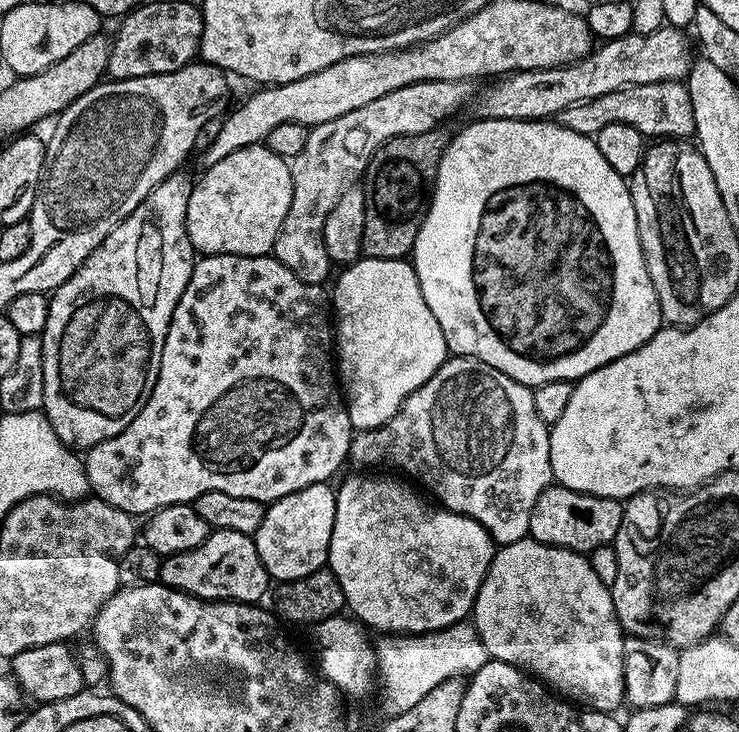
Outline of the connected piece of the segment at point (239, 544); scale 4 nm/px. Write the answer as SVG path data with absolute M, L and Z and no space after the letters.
M221 528L209 531L206 542L202 542L202 546L194 546L194 550L163 557L160 562L158 580L168 588L203 600L233 600L239 604L260 604L263 596L268 592L268 584L270 585L270 577L266 566L262 566L262 558L256 549L255 539L246 534L238 534L238 530L222 530Z

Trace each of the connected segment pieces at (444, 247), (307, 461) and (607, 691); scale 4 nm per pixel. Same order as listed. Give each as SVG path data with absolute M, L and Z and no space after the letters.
M498 118L497 120L481 120L473 119L473 124L468 124L460 133L453 135L449 139L446 150L442 154L442 158L438 162L438 174L436 175L436 186L430 193L430 203L427 205L424 213L424 221L418 230L418 238L414 242L410 253L410 263L416 270L416 277L422 286L422 298L426 298L426 306L430 306L430 314L434 314L434 318L438 318L438 326L442 326L442 334L448 343L449 353L458 356L468 356L471 360L481 360L486 362L486 366L494 366L494 370L502 370L502 374L506 374L510 378L514 378L514 382L519 384L527 384L529 388L537 388L542 382L558 382L559 380L571 380L573 382L582 379L586 374L590 374L594 370L598 370L602 366L606 366L610 362L614 362L618 358L622 358L622 354L630 354L634 350L638 350L638 346L650 339L655 332L660 331L662 327L662 317L660 307L658 306L658 298L654 290L654 282L650 282L650 274L646 270L646 262L642 254L642 246L638 238L638 222L634 214L634 202L632 201L632 189L629 181L618 174L618 170L613 170L610 162L606 162L606 158L602 158L602 150L598 150L595 139L590 136L583 136L574 130L570 130L566 125L557 122L555 119L546 120L507 120L506 118Z
M271 254L201 255L190 274L190 282L186 282L186 290L182 290L182 298L178 298L178 306L174 306L172 324L168 327L166 342L162 346L158 382L154 382L154 390L146 406L140 411L138 418L134 418L134 422L130 422L130 426L122 430L122 434L87 449L83 457L91 495L127 512L133 518L144 518L157 512L159 508L192 504L210 490L234 494L234 498L254 498L261 502L271 502L286 494L294 494L306 486L331 481L331 476L348 460L354 429L348 417L348 405L344 403L338 383L338 372L334 367L334 320L330 315L330 296L327 291L323 292L324 290L321 285L302 282L302 278L294 274L294 270L286 270L286 266L282 266L282 262L278 262Z
M525 538L513 544L497 547L496 555L493 556L490 566L486 570L486 578L476 595L474 623L476 632L482 638L482 642L486 646L491 659L501 660L510 666L520 669L522 672L527 672L529 676L543 682L553 693L559 694L563 699L575 702L577 705L586 708L591 708L594 712L606 712L609 714L615 713L617 711L615 708L619 704L623 705L625 703L624 637L626 633L620 627L616 617L609 585L604 584L602 578L598 578L598 574L594 574L587 555L572 552L569 548L555 548L531 538Z

